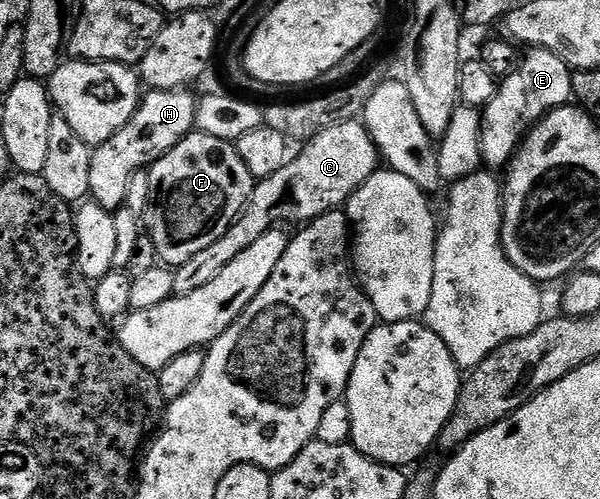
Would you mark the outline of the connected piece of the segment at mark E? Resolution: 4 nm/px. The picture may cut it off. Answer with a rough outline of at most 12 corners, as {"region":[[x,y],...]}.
{"region":[[530,49],[481,110],[481,164],[505,170],[527,133],[571,104],[574,73]]}

